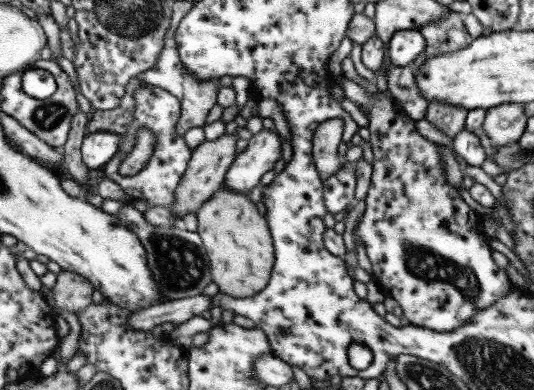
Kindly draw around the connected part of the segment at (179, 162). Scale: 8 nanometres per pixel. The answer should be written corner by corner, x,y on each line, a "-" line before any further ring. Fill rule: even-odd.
147,85
149,87
139,87
135,94
136,109
134,109
134,121
128,125
128,131
124,133
122,137
122,145
116,155
105,164
104,175
108,178
112,178
126,195
130,195
133,200
142,199
146,201
148,208
158,207
170,207
172,203
176,203
176,189
178,189
178,183
184,175
184,171
188,167
192,150
186,144
184,135
176,132
176,123
180,119
180,101
171,95
168,91
159,89
158,87
-
138,129
150,129
154,135
156,135
156,144
154,144
154,150
152,150
152,156
150,160
146,162
144,168
136,175
124,176
118,171
120,163
124,161
124,157
134,149
136,145
136,137
138,137

